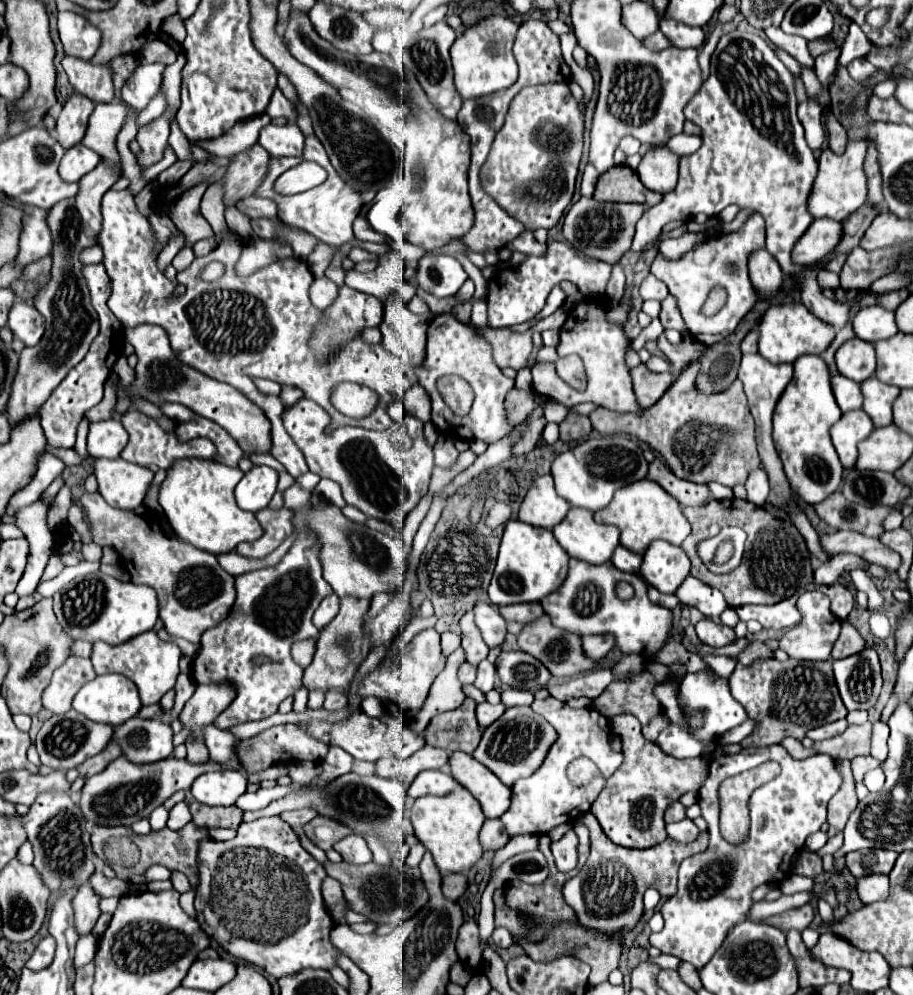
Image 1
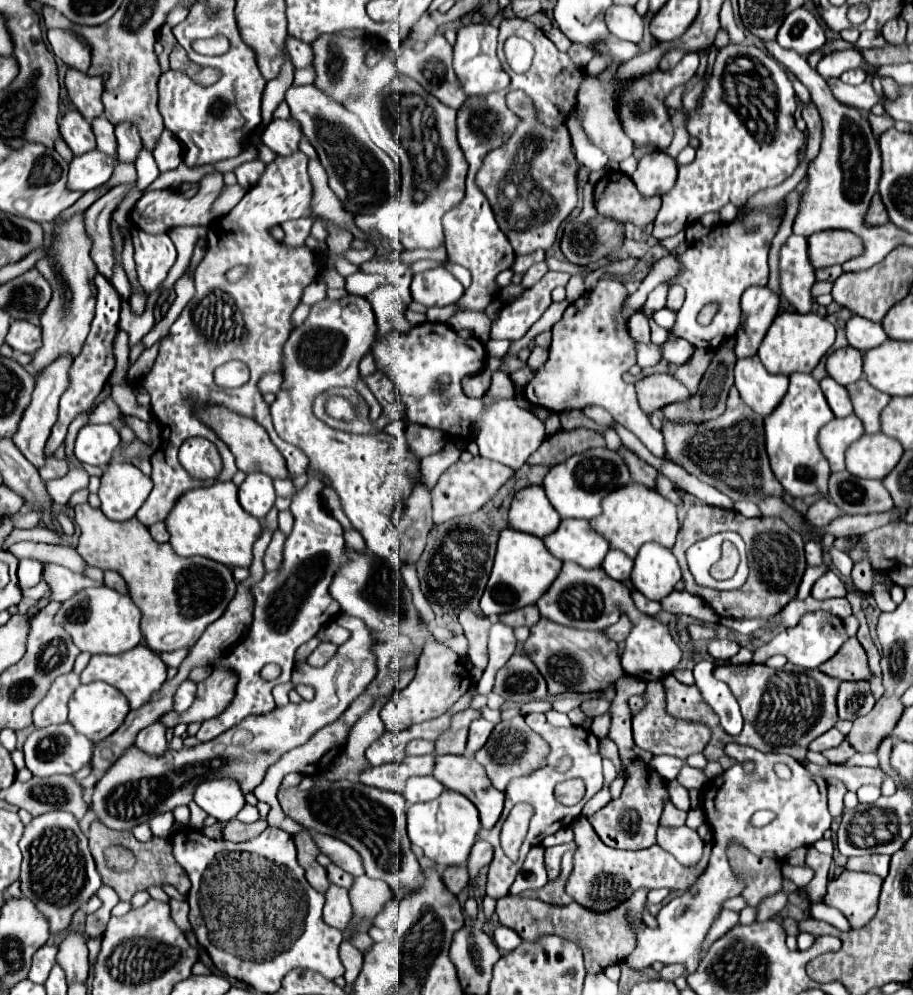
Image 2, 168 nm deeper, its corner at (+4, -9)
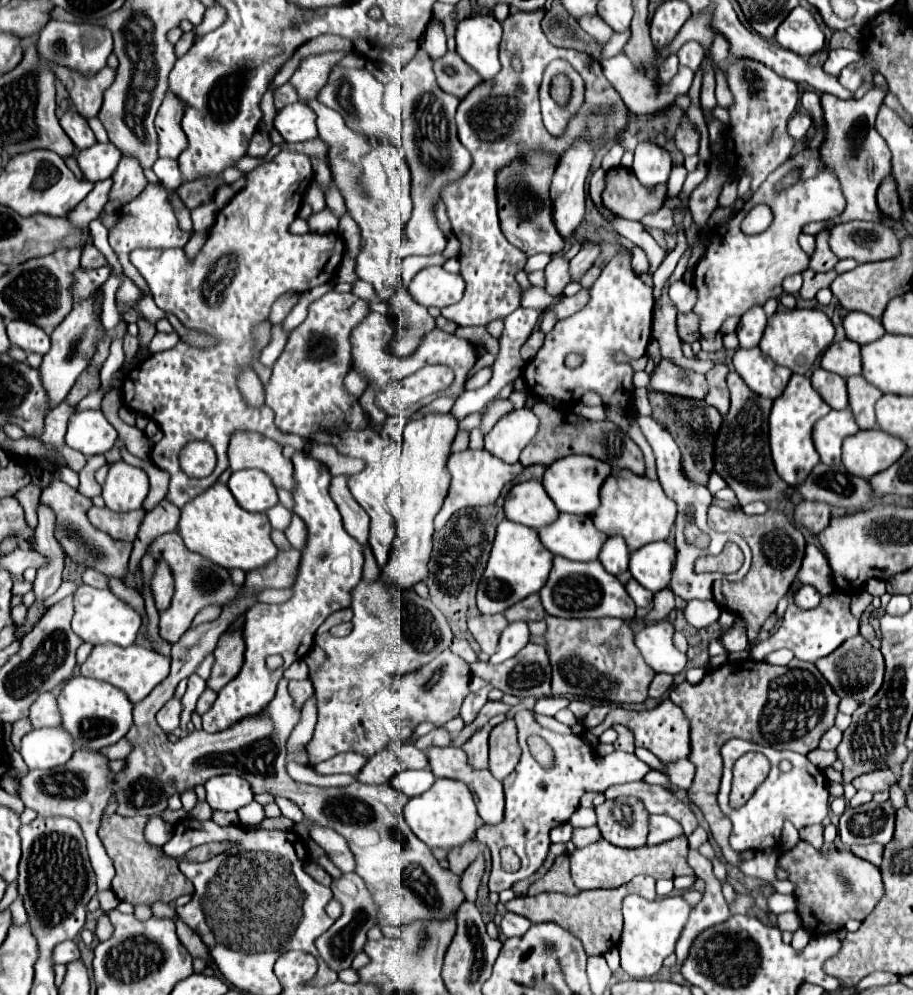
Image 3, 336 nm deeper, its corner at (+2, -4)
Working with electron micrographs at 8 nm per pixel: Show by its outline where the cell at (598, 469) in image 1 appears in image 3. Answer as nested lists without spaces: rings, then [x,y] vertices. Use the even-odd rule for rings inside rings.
[[[569,455],[545,469],[543,485],[561,513],[591,515],[599,507],[599,489],[611,473],[613,473],[613,467],[605,461],[599,461],[591,455]]]

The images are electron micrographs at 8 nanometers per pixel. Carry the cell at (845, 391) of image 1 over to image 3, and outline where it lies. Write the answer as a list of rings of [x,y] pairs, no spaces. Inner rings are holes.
[[[815,369],[811,375],[811,383],[815,385],[817,393],[823,397],[823,401],[831,407],[831,409],[845,409],[849,405],[847,401],[847,385],[845,379],[829,373],[825,369]]]

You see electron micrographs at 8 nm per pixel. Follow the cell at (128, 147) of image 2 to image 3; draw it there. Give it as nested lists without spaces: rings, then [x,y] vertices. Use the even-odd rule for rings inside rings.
[[[123,155],[123,159],[119,161],[117,171],[113,173],[113,181],[115,183],[111,189],[111,199],[121,199],[121,201],[131,201],[147,185],[147,179],[141,171],[137,157],[129,157],[129,155]]]

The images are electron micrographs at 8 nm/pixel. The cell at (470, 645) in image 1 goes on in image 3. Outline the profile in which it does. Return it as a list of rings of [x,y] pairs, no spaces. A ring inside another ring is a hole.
[[[477,615],[477,617],[469,617],[467,625],[471,635],[479,643],[481,651],[493,655],[497,649],[499,635],[507,625],[507,619],[503,615]]]

